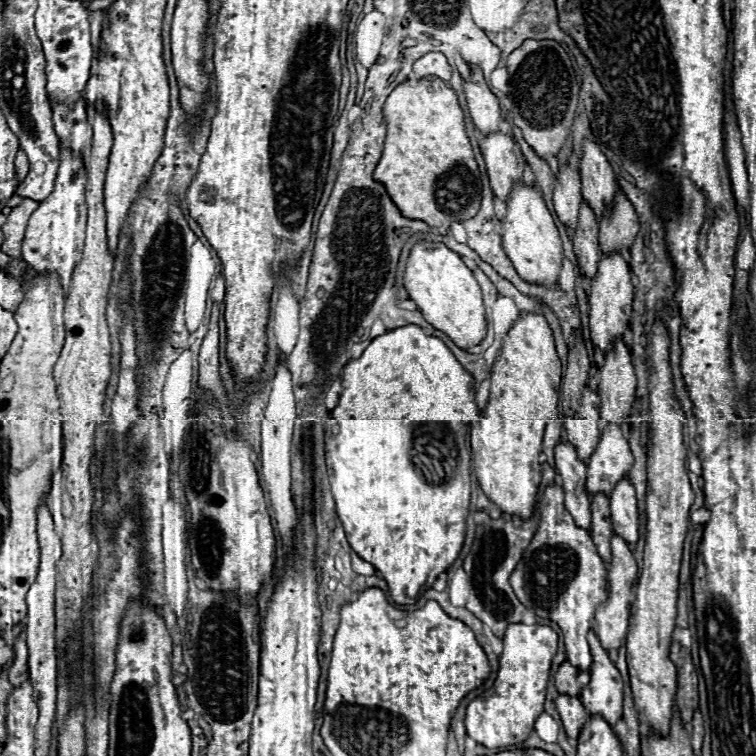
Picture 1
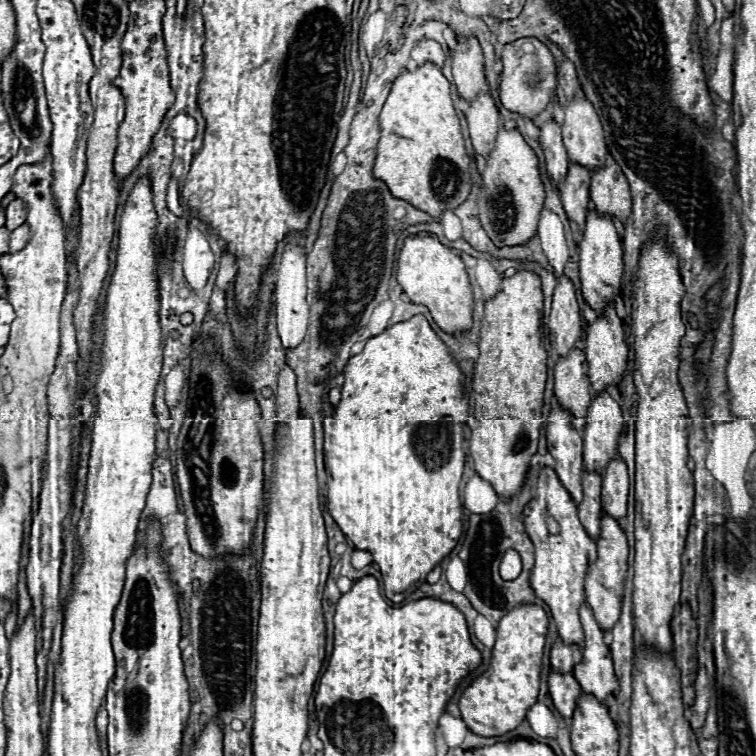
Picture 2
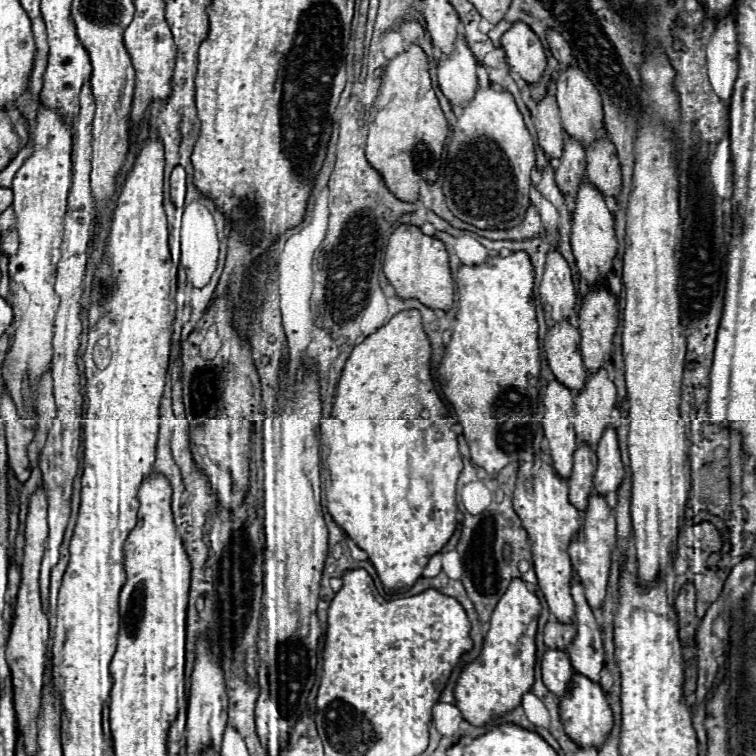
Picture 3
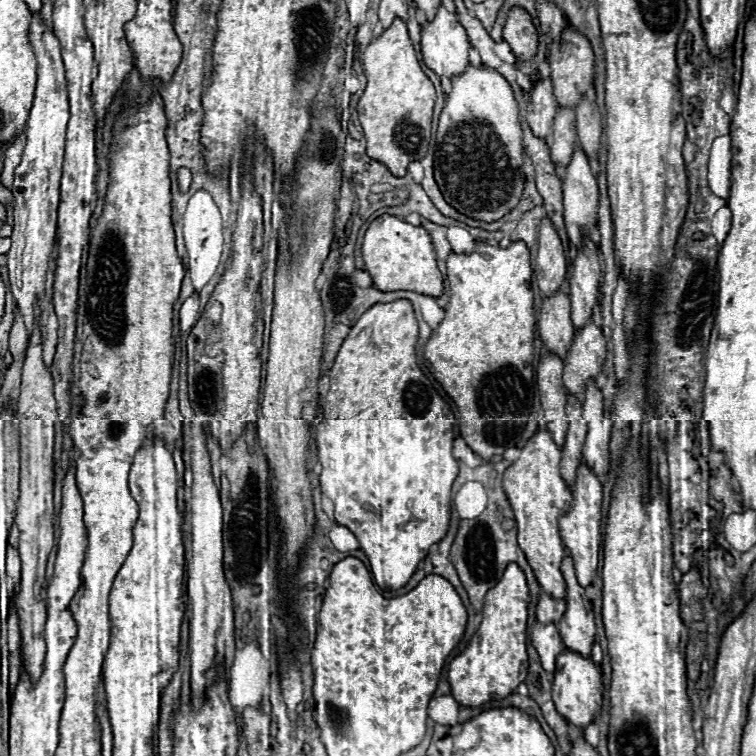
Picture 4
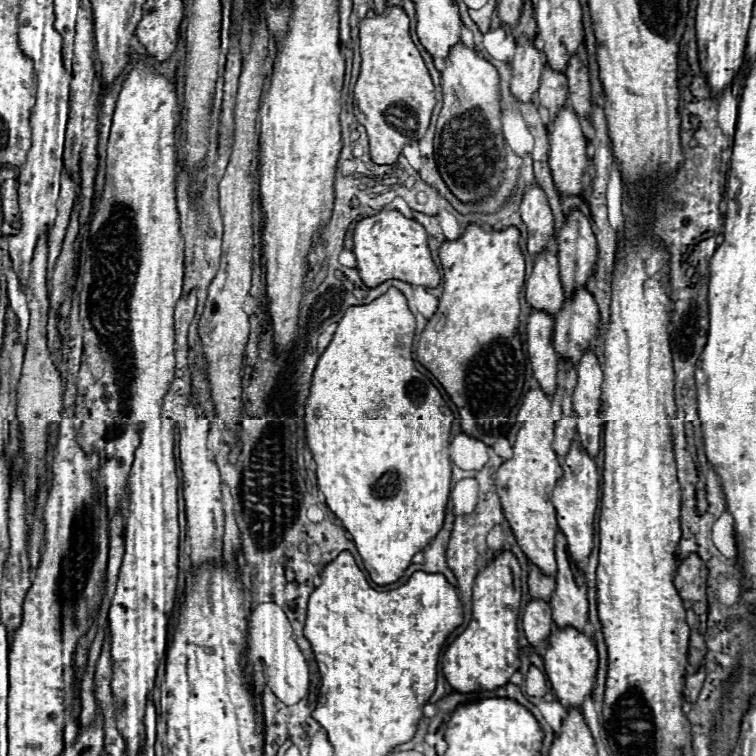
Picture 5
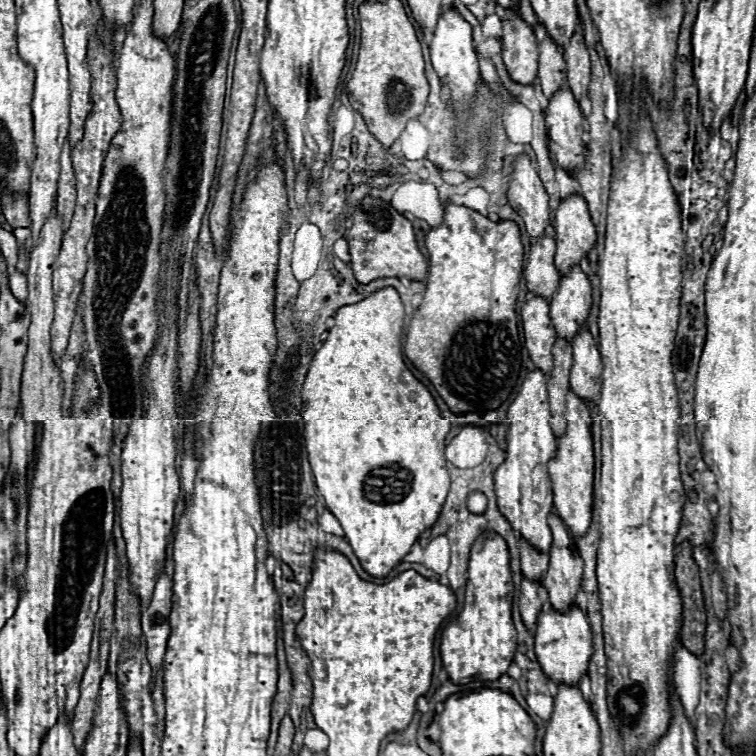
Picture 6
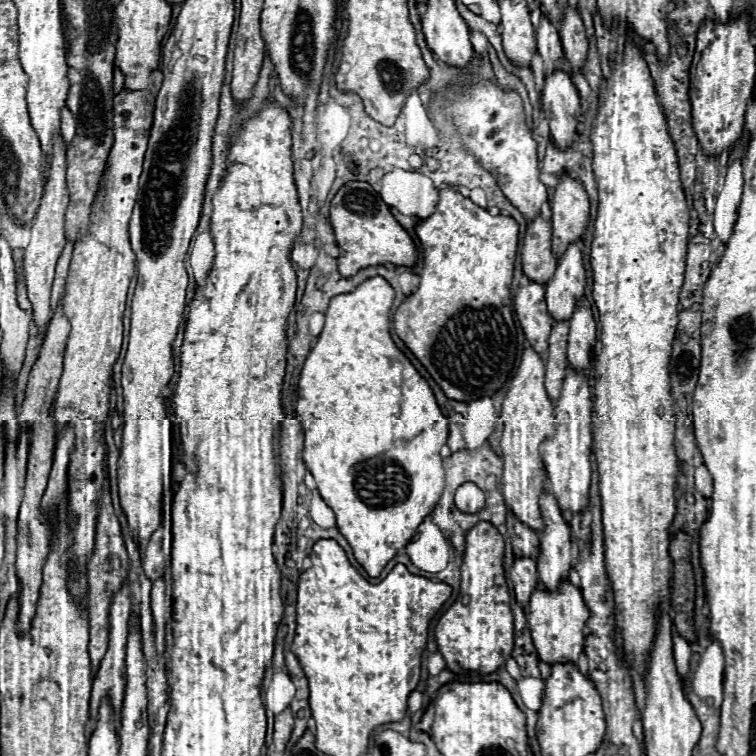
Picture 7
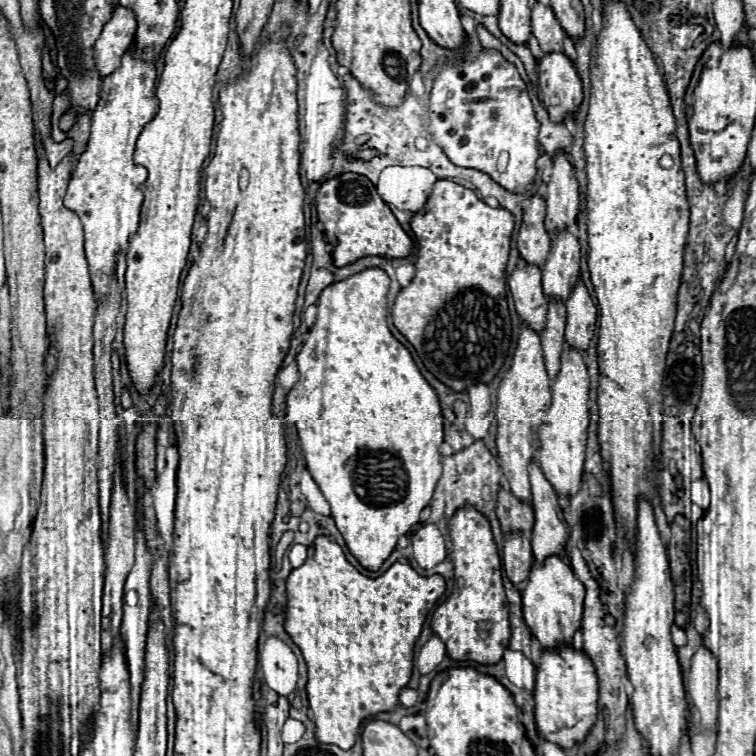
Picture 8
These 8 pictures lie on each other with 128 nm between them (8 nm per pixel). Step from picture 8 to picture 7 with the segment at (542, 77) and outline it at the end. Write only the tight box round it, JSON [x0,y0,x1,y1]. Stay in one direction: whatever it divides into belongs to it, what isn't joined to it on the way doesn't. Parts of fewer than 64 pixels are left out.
[542,70,580,148]

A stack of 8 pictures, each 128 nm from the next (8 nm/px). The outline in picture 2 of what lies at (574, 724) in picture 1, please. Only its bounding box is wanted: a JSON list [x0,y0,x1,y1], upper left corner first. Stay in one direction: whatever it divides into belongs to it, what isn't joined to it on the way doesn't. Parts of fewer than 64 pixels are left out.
[548,668,582,722]

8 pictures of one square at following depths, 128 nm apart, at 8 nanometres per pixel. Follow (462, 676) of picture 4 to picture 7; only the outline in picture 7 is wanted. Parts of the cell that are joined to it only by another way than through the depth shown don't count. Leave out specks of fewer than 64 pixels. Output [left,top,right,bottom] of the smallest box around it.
[434,520,514,674]

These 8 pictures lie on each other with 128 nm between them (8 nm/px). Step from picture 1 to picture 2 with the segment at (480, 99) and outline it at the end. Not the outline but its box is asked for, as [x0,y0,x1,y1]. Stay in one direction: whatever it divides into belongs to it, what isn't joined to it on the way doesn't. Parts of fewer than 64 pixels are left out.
[450,36,488,98]

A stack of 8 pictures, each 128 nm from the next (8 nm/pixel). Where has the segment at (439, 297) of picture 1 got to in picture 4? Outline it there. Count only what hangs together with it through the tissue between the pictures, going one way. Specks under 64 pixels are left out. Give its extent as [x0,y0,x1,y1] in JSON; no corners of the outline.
[362,214,444,298]

